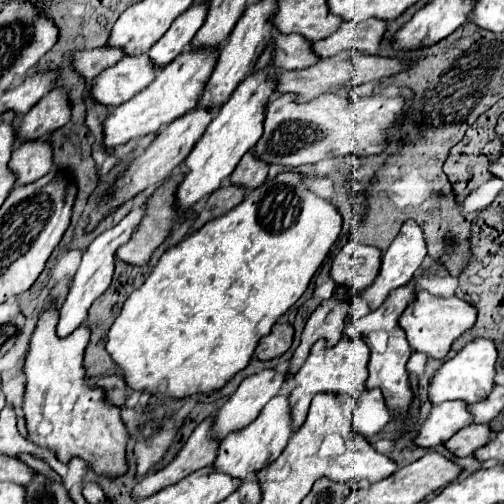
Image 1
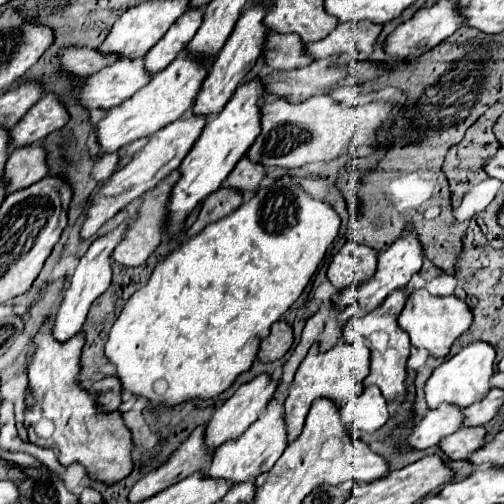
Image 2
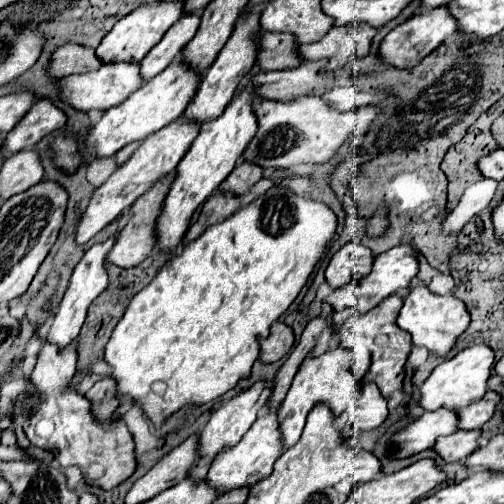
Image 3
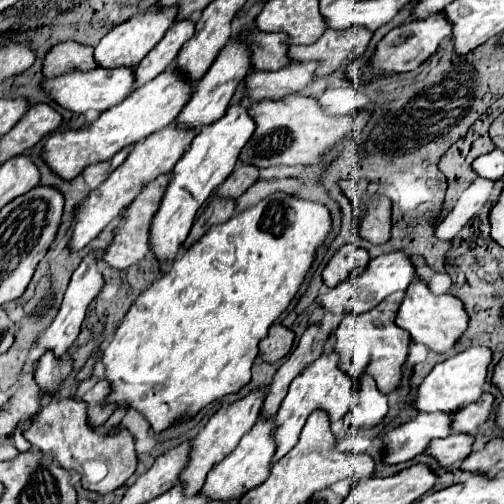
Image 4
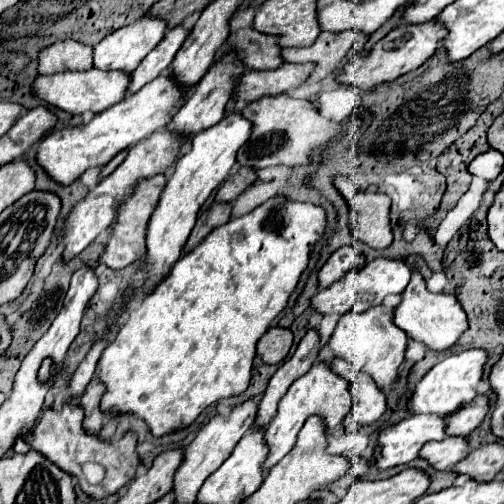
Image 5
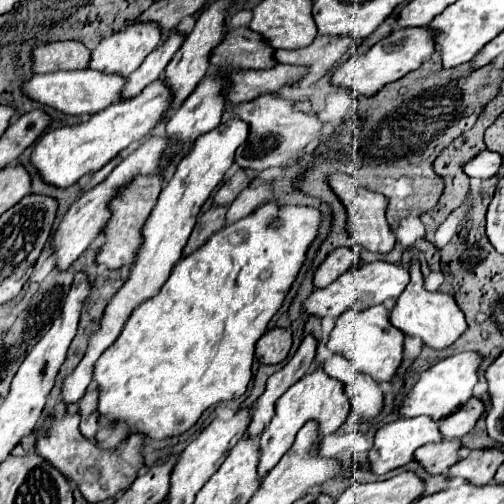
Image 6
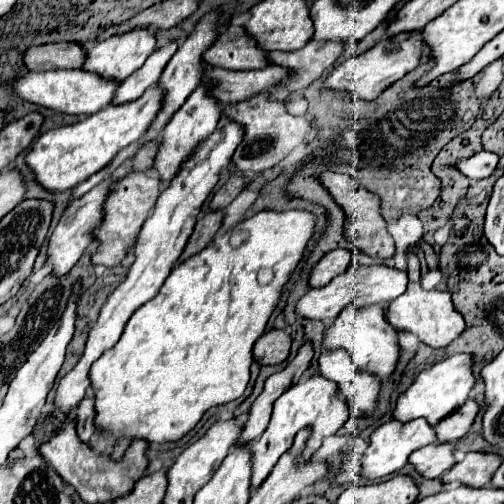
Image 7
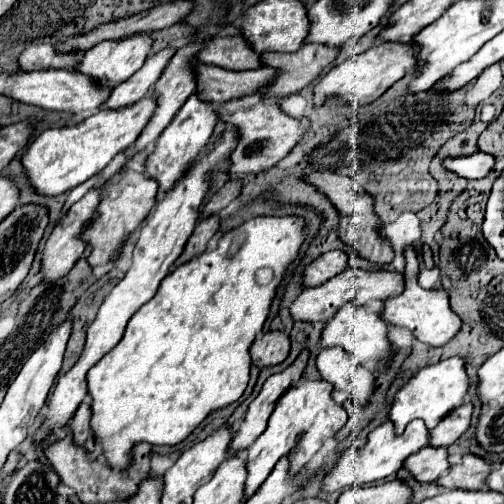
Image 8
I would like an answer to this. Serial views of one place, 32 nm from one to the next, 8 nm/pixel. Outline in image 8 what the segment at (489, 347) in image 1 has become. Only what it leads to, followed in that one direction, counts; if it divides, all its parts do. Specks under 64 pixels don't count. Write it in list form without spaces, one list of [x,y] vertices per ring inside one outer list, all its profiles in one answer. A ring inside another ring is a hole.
[[[448,358],[438,364],[426,366],[420,372],[416,372],[394,396],[392,408],[388,412],[388,420],[394,424],[394,430],[400,434],[404,432],[406,424],[414,418],[424,420],[426,428],[432,430],[452,408],[458,408],[466,396],[468,390],[468,376],[464,372],[464,362],[458,358]]]

